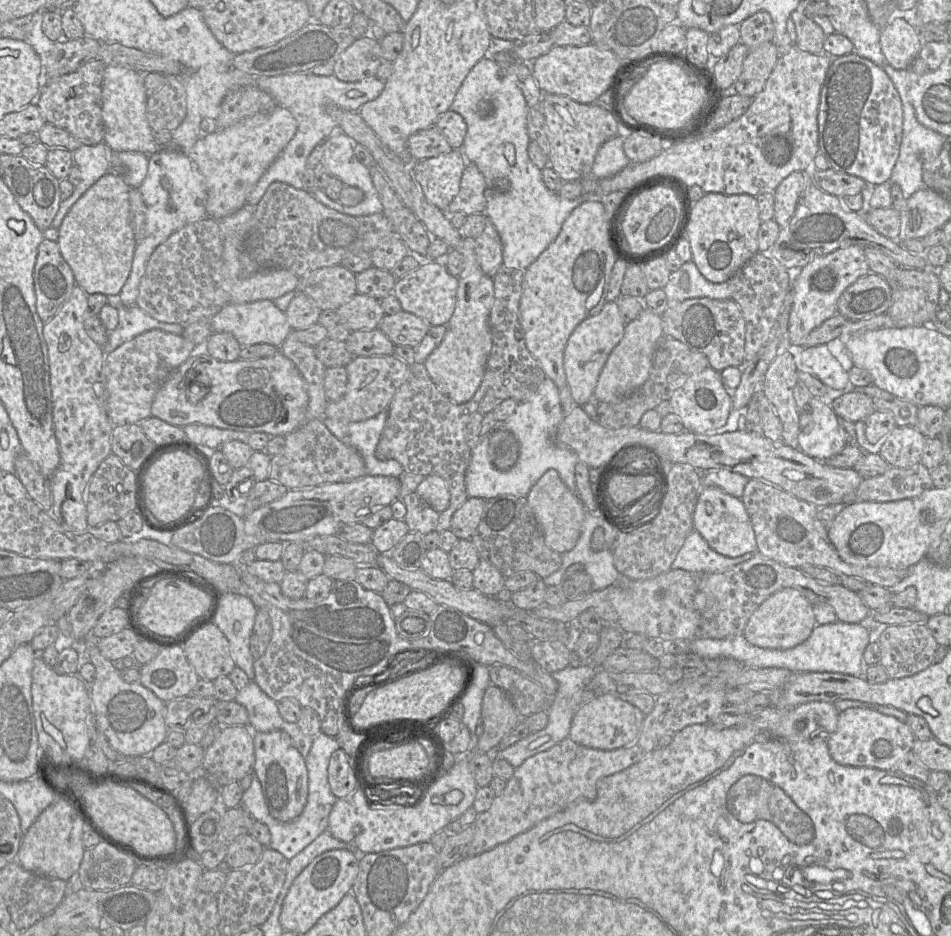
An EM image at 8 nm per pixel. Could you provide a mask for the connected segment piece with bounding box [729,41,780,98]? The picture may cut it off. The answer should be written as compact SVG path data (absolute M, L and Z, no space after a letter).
M773 41L750 50L743 62L741 74L729 92L754 98L764 88L779 57L779 50Z

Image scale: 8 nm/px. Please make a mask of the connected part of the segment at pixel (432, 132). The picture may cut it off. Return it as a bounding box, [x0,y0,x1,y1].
[408,126,451,161]

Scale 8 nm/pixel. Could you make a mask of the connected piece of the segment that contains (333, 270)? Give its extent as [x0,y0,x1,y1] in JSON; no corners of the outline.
[296,264,357,312]

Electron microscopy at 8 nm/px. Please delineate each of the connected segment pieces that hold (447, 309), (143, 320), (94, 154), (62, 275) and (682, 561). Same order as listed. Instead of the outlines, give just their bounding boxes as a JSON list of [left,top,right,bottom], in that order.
[[392,260,458,326],[103,295,184,354],[51,142,111,228],[33,239,76,323],[671,530,755,574]]

